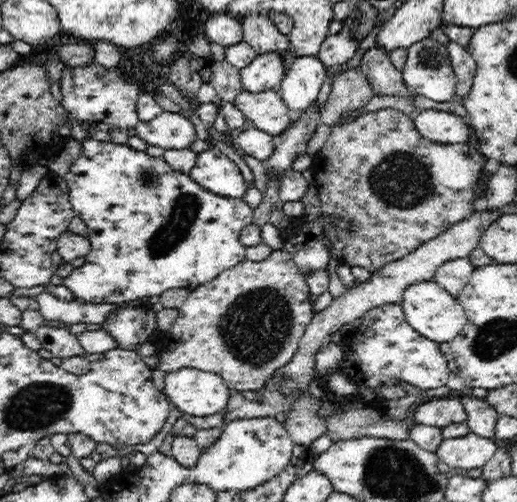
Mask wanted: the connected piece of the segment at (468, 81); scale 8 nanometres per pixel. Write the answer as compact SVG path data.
M451 41L446 45L454 73L457 77L455 98L463 100L469 96L476 73L477 61L461 44Z

